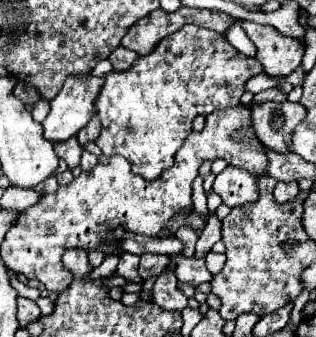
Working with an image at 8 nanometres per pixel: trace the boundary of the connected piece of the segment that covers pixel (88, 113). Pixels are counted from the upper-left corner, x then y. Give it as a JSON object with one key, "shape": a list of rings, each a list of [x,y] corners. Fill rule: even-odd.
{"shape":[[[94,75],[66,77],[60,93],[50,101],[50,115],[42,123],[46,139],[64,141],[86,127],[90,117],[96,115],[96,97],[102,81],[102,77]]]}

